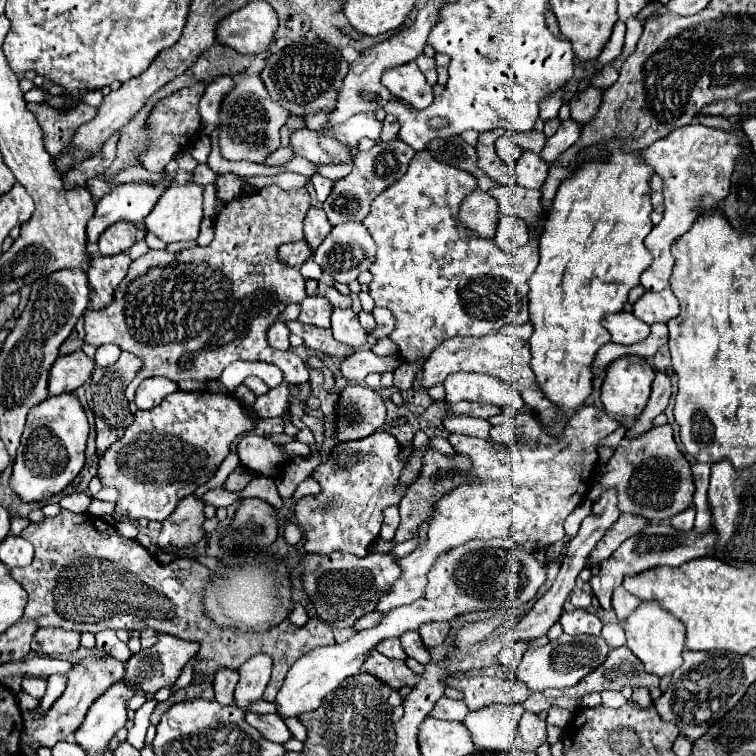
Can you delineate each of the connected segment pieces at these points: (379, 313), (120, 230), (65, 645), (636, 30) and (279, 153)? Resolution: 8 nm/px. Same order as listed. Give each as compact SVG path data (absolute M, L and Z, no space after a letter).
M374 308L374 318L376 318L376 328L370 332L374 338L384 338L394 330L394 316L386 308Z
M120 222L120 224L114 224L112 228L108 228L100 240L98 240L98 246L100 246L100 254L102 256L114 256L114 254L120 254L120 252L126 252L134 242L142 240L146 236L144 230L136 228L132 222Z
M40 628L32 640L32 652L44 654L70 654L80 646L80 634L64 628Z
M636 18L628 19L626 22L626 34L624 40L624 46L620 54L621 58L627 58L636 49L638 40L642 34L642 23Z
M284 146L284 148L278 148L276 152L272 152L268 158L266 158L266 166L284 166L288 160L292 160L292 146Z

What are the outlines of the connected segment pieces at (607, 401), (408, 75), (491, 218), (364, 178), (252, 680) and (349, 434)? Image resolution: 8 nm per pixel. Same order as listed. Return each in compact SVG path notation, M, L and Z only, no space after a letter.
M622 356L608 368L602 384L602 402L608 414L638 418L648 404L654 370L648 360Z
M408 62L404 66L386 70L382 76L382 84L392 92L392 96L406 100L416 110L428 108L434 100L432 86L426 84L426 78L418 70L416 62Z
M474 190L468 198L464 198L458 220L476 236L492 240L498 224L498 204L490 194Z
M400 140L394 142L380 142L374 148L366 150L366 152L356 152L354 156L354 168L352 172L344 178L338 180L334 184L332 194L328 196L328 200L324 202L324 212L328 214L328 222L332 226L336 224L344 224L344 222L362 222L364 216L370 210L372 200L384 192L390 184L394 184L396 180L400 180L408 168L408 162L412 160L414 150L408 144L402 144Z
M256 654L246 664L240 666L240 680L234 690L234 704L246 710L250 704L262 698L262 692L270 680L272 660L266 654Z
M354 384L340 392L338 412L338 440L360 440L374 434L386 420L386 408L378 392Z

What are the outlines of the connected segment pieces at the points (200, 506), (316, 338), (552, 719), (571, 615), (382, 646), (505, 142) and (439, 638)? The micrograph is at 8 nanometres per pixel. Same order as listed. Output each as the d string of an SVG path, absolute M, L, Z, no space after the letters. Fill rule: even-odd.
M196 494L186 496L176 506L176 512L162 522L162 530L158 536L160 550L186 548L196 544L204 536L204 500Z
M298 320L286 322L286 326L290 328L292 334L300 336L304 340L304 346L310 348L310 350L316 350L316 352L322 352L322 354L328 354L328 356L336 356L340 360L348 358L348 354L354 354L354 348L336 342L332 338L330 330L316 328L316 326L306 326L306 324L298 322Z
M550 708L548 710L548 718L546 718L548 724L564 728L564 726L570 724L570 720L572 720L572 712L570 710L562 710L562 708Z
M572 610L572 612L564 612L560 616L560 624L562 630L566 634L590 634L590 636L598 636L602 630L602 622L598 620L598 616L586 612L586 610Z
M388 638L388 640L382 640L376 650L380 654L384 654L386 658L398 658L398 660L406 660L408 656L404 656L404 650L400 646L400 640L398 638Z
M502 136L500 140L496 140L496 154L500 156L500 160L508 166L514 166L516 160L520 158L522 150L518 144L514 144L514 140L510 136Z
M426 622L420 626L420 636L426 648L434 648L446 640L450 634L450 624L448 622Z

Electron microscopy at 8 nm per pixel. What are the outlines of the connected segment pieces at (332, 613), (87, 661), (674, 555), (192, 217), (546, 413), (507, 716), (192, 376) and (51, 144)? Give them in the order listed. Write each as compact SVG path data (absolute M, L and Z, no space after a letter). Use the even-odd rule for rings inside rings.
M332 552L328 556L308 554L304 558L304 586L314 602L316 614L332 628L350 628L356 618L372 612L378 598L398 580L400 566L392 554L368 554L364 558L348 552Z
M82 658L78 664L74 664L74 668L68 672L68 682L66 682L66 690L64 694L52 704L52 708L46 712L44 718L40 720L32 720L26 722L28 728L22 732L22 742L30 744L30 742L40 742L42 746L52 748L54 744L62 742L62 740L70 740L70 736L76 732L76 728L82 724L88 708L92 706L92 702L102 696L112 684L120 682L124 674L124 664L114 660L114 658Z
M648 524L646 528L642 528L636 536L624 540L618 550L614 550L614 554L604 560L602 564L602 570L598 576L592 578L590 586L592 586L592 592L594 596L598 598L600 606L610 612L610 594L616 586L622 584L624 576L634 576L634 574L640 574L648 568L656 568L656 566L680 566L688 560L694 560L694 558L702 558L702 556L710 556L712 554L712 548L714 548L714 542L716 542L716 534L712 530L708 530L702 538L698 538L694 534L694 530L690 532L682 532L682 530L676 530L672 528L670 524Z
M190 182L186 186L174 184L170 188L166 188L164 194L160 196L160 200L156 202L156 208L152 208L152 212L144 218L146 232L156 234L166 244L180 242L180 240L196 240L200 222L202 222L202 190L204 190L204 186L198 186L194 182Z
M488 334L482 338L450 338L446 342L442 342L432 354L430 360L424 362L422 366L422 388L430 388L434 384L444 382L444 378L448 374L454 372L482 372L482 374L490 374L496 376L504 382L508 382L510 386L514 386L524 404L528 408L532 408L544 426L552 426L554 424L554 416L558 412L558 408L544 396L544 392L536 386L536 378L530 370L530 346L524 344L524 340L520 338L512 338L506 334Z
M492 704L476 712L468 712L464 724L472 734L476 752L510 752L510 740L516 734L522 714L524 710L518 704Z
M276 184L264 186L254 194L232 200L220 210L216 218L224 218L224 222L214 222L214 240L208 246L192 246L176 254L166 250L150 250L130 264L126 278L114 292L112 304L98 312L86 312L84 316L88 344L102 346L106 342L112 342L120 346L120 350L132 352L142 358L142 370L126 388L128 402L134 402L134 392L140 382L150 376L166 376L172 382L216 380L230 362L264 360L276 364L284 372L284 394L272 394L272 406L288 406L284 398L290 396L290 386L294 382L308 380L308 370L298 354L290 350L282 352L268 346L266 326L272 326L276 322L280 312L284 312L284 308L292 302L292 296L298 296L298 302L308 296L304 278L300 276L298 268L280 264L276 260L276 250L284 242L302 240L302 222L310 206L310 194L306 192L306 188L288 192Z
M28 104L28 110L36 116L44 132L44 148L50 152L50 156L64 152L70 146L76 128L96 116L96 110L88 104L80 104L70 112L60 112L46 104Z

